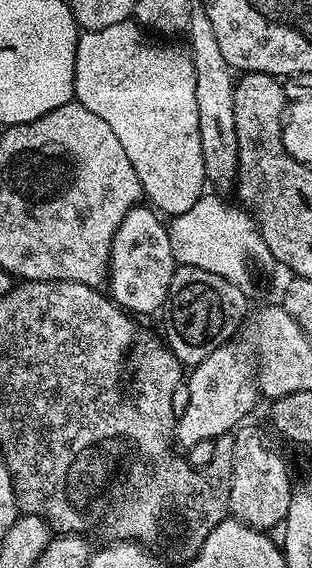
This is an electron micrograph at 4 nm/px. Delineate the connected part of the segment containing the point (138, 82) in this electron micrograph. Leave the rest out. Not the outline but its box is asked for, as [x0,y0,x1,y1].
[74,19,207,215]

